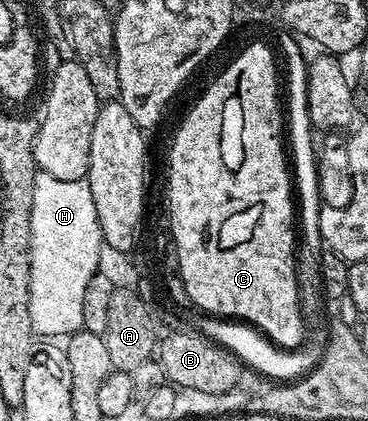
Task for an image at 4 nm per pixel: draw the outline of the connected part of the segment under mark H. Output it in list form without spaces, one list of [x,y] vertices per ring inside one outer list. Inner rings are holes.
[[[45,172],[39,173],[44,179],[44,194],[32,195],[32,209],[28,212],[30,236],[36,238],[56,238],[56,250],[52,250],[50,266],[36,266],[36,298],[34,314],[30,314],[32,331],[40,338],[67,337],[70,330],[81,327],[80,297],[82,295],[82,275],[80,276],[80,256],[76,248],[87,244],[99,246],[104,243],[104,235],[98,226],[98,210],[94,210],[94,198],[90,194],[87,179],[66,182]]]

